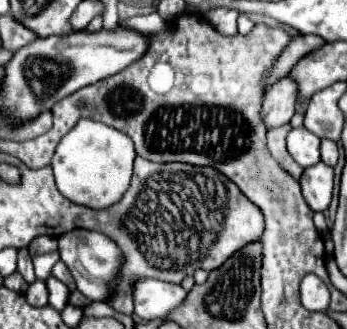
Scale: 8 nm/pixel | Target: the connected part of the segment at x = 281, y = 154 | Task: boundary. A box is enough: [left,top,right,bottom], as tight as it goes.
[267,124,303,178]

